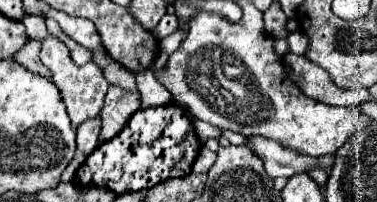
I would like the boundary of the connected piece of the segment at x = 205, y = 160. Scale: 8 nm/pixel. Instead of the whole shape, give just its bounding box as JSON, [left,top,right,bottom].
[193,147,217,173]

